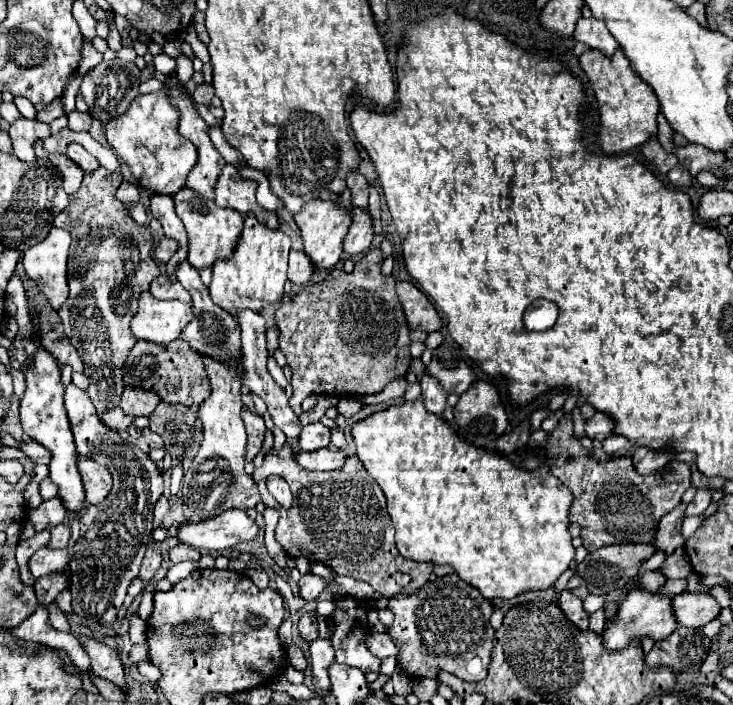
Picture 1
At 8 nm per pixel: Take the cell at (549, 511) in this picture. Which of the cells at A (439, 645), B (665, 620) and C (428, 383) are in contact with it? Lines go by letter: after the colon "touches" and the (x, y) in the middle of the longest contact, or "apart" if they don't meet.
A: touches (472, 586)
B: apart
C: touches (427, 410)

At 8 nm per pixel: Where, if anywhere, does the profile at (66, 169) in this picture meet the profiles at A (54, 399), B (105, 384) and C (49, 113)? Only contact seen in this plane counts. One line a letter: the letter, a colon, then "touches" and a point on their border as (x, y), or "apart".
A: apart
B: touches (79, 185)
C: apart

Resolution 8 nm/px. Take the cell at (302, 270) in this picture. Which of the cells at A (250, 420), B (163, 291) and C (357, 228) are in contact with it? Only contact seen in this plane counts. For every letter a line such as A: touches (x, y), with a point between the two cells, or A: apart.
A: apart
B: apart
C: apart

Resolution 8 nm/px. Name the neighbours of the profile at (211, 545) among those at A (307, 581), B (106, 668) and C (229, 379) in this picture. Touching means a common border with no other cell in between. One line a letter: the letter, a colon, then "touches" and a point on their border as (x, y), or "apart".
A: apart
B: apart
C: touches (232, 508)

